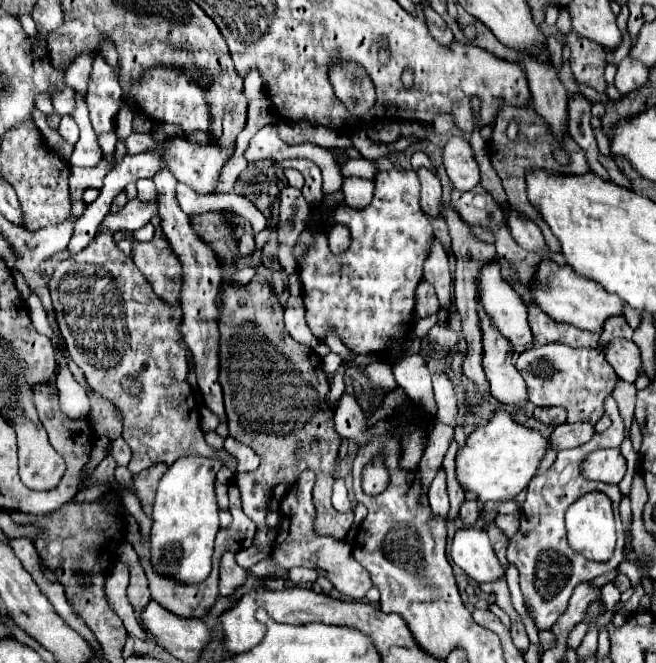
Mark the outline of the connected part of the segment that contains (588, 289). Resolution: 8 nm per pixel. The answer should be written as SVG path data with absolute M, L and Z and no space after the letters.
M542 260L538 264L536 274L534 274L534 282L530 286L530 294L532 294L532 302L540 310L544 310L552 320L566 322L566 324L572 324L576 328L598 332L598 334L602 332L604 320L608 316L624 312L624 308L622 308L624 302L616 294L606 292L594 280L578 276L570 266L560 266L556 262L552 262L552 260L550 262Z

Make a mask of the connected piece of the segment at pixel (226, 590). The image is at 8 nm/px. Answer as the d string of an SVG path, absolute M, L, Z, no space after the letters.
M224 552L220 560L220 596L230 596L236 586L242 586L246 580L246 570L240 568L232 552Z

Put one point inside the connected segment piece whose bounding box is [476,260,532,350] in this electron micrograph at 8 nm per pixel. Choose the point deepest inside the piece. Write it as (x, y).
(507, 311)

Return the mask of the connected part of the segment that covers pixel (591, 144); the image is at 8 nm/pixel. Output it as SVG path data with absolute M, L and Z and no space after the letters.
M570 94L570 100L568 100L568 130L570 130L570 136L576 140L576 144L584 150L586 160L590 164L590 170L600 174L602 178L608 178L608 172L598 162L600 150L598 150L596 138L594 138L592 128L590 128L590 118L592 118L590 106L592 104L586 96Z

